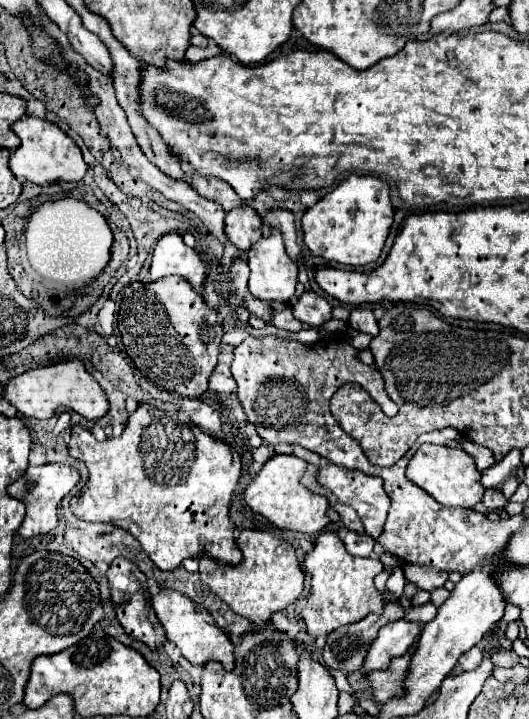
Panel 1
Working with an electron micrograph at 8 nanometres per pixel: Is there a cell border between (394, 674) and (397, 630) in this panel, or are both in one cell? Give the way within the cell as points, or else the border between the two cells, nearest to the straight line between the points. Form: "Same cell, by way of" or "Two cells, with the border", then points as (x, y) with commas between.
Two cells, with the border (364, 673), (372, 672), (375, 670), (387, 669), (389, 667), (389, 662), (391, 662), (393, 658), (406, 655)

